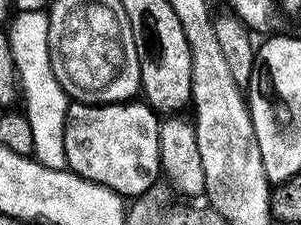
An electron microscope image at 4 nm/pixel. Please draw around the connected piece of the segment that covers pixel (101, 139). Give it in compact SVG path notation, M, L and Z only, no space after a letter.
M140 100L126 102L110 102L102 106L72 104L68 107L65 120L65 160L67 169L84 177L88 181L97 182L125 199L133 200L146 192L161 177L160 153L158 152L158 128L161 119L157 111Z

